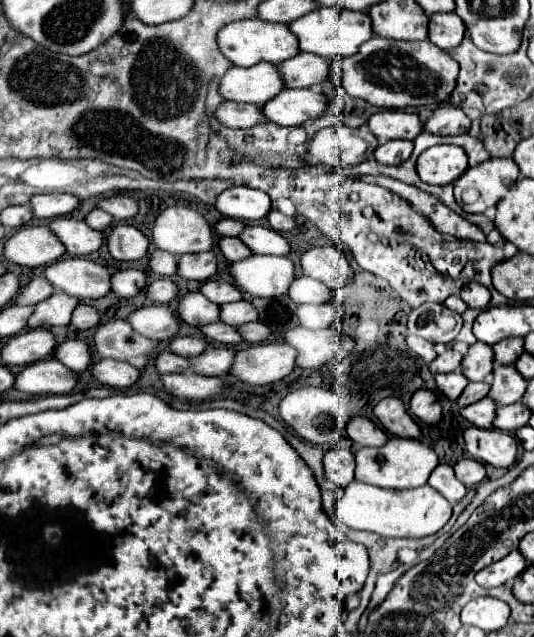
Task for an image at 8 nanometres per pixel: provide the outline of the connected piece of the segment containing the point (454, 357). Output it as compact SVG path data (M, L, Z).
M448 349L446 353L438 355L432 363L428 363L428 369L436 375L436 373L450 373L454 369L460 367L460 361L462 361L462 355L454 349Z

